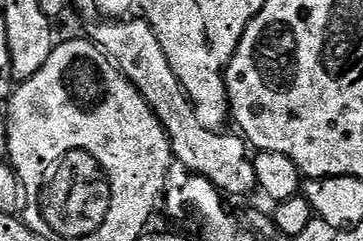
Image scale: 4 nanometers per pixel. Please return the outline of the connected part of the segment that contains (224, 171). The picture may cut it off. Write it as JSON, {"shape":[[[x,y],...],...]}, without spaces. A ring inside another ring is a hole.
{"shape":[[[101,20],[101,23],[91,27],[87,34],[96,46],[104,50],[107,57],[116,62],[117,69],[127,76],[127,80],[155,112],[167,132],[174,159],[190,173],[208,179],[222,195],[234,194],[235,197],[241,198],[252,190],[256,191],[258,185],[253,158],[244,137],[236,133],[233,135],[208,130],[206,126],[199,124],[199,116],[193,111],[189,97],[179,84],[175,72],[171,72],[171,64],[167,64],[167,56],[148,21],[129,21],[133,20]]]}

